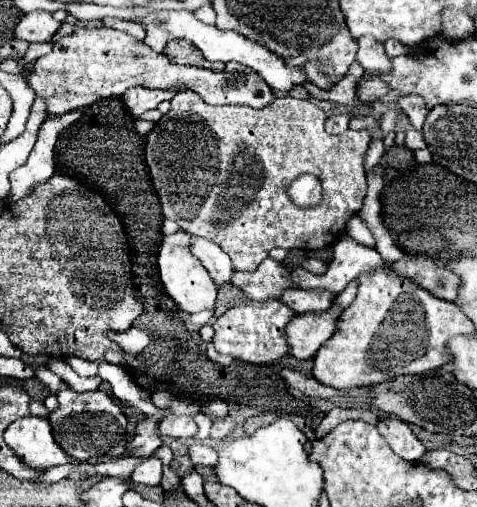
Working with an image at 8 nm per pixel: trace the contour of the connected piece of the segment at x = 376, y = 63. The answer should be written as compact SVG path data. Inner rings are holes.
M360 38L358 40L358 62L362 64L362 68L364 68L364 64L372 64L372 72L374 74L388 74L392 70L392 62L386 56L384 46L380 42L376 42L374 38Z

